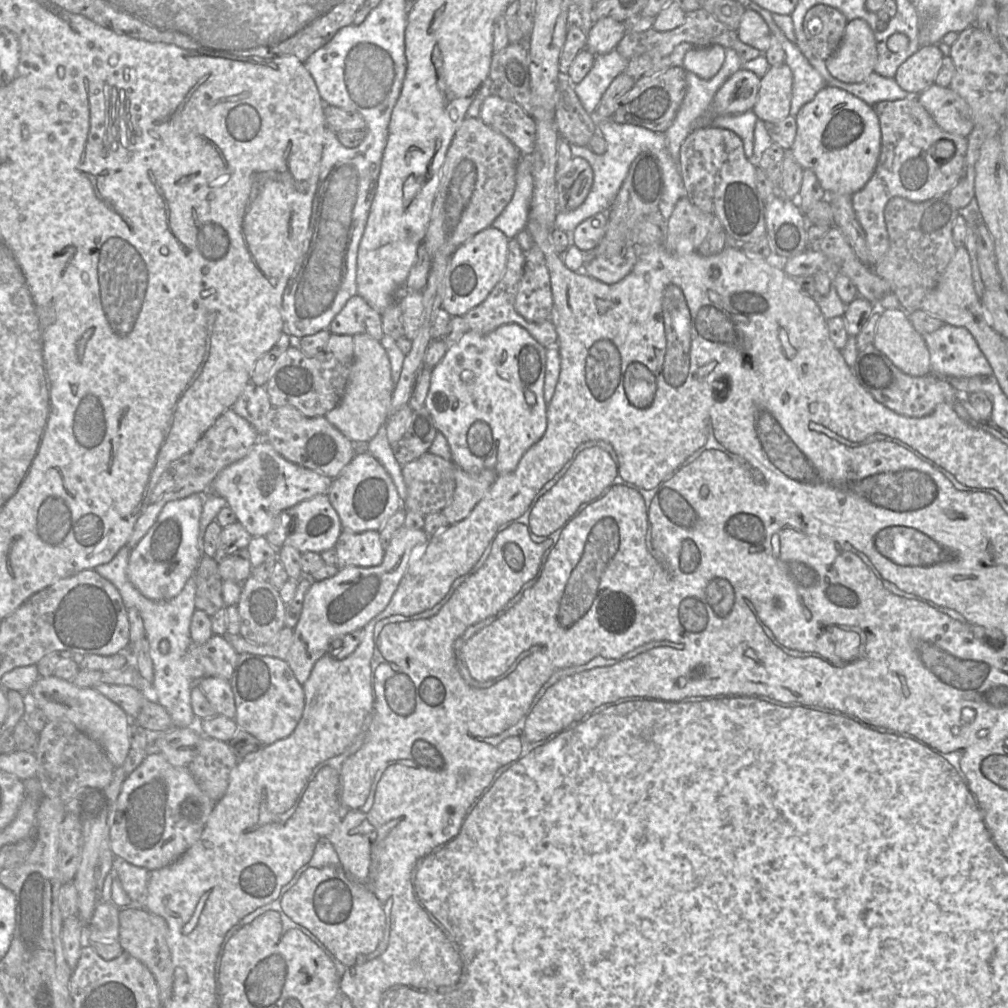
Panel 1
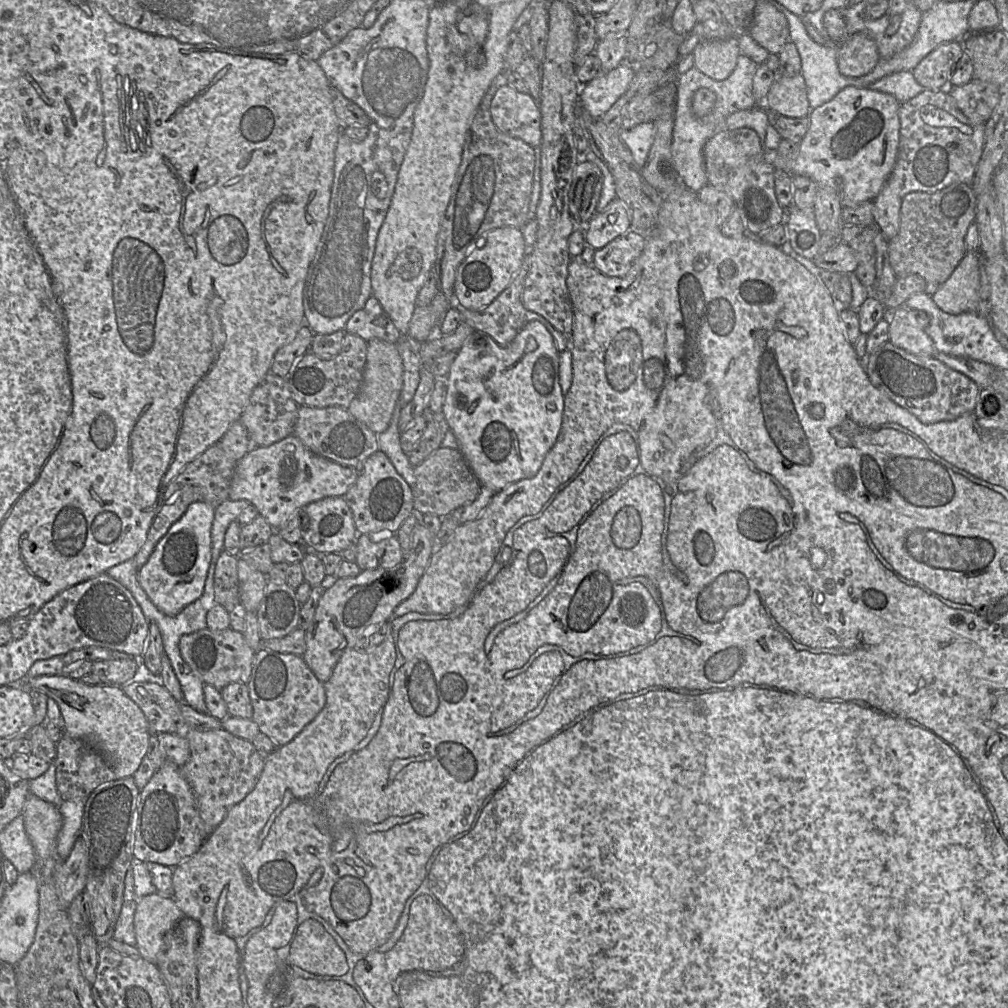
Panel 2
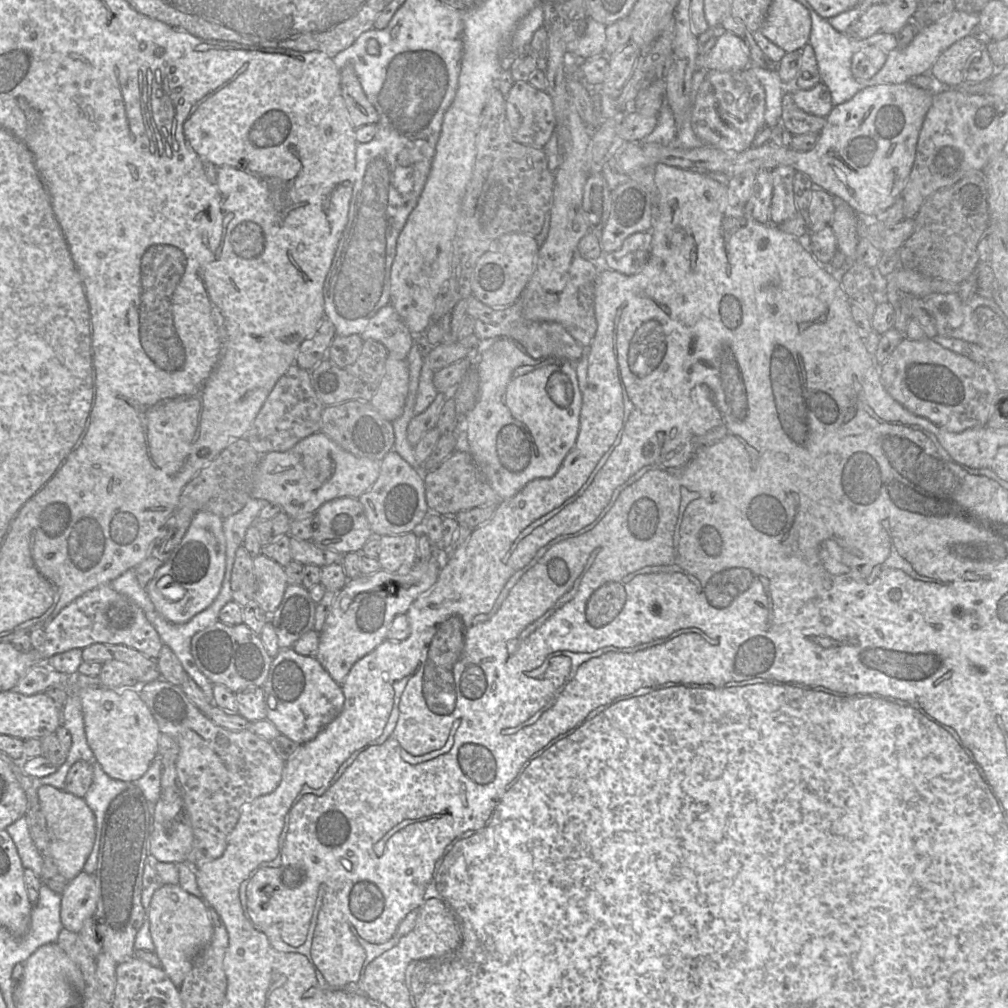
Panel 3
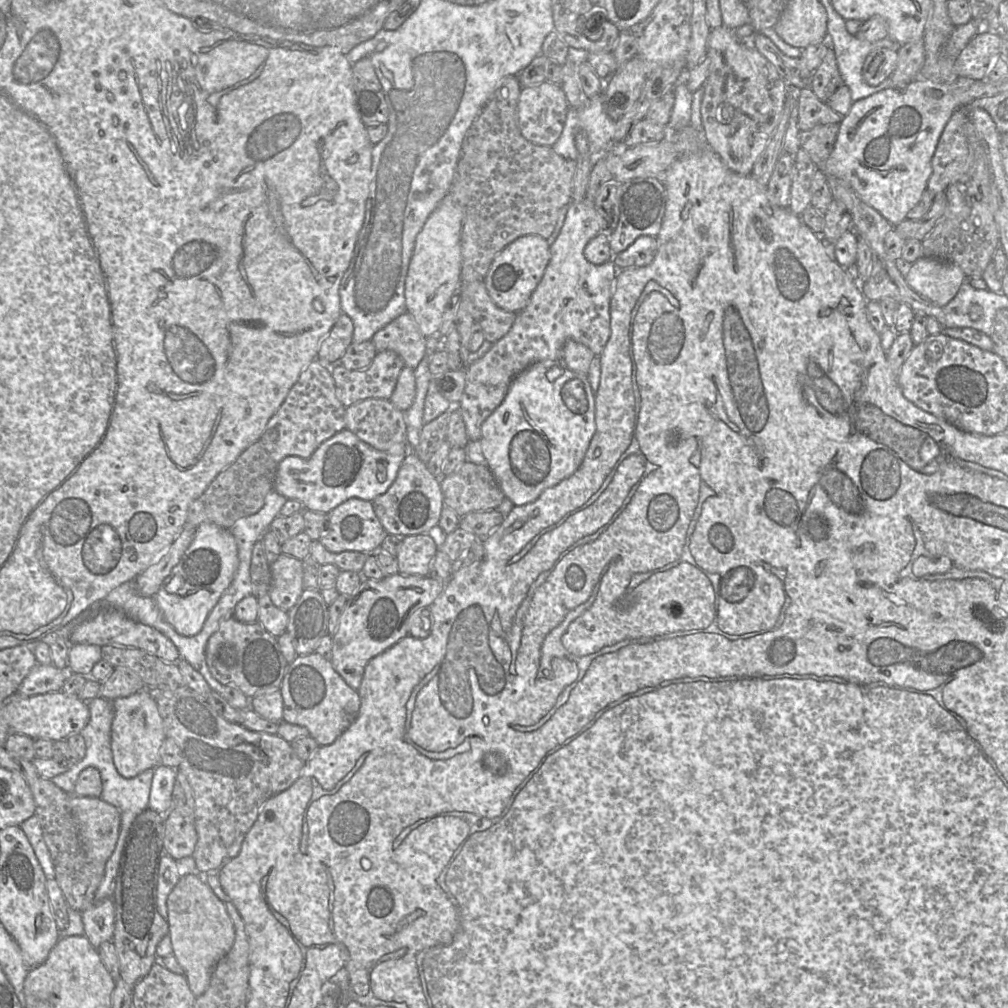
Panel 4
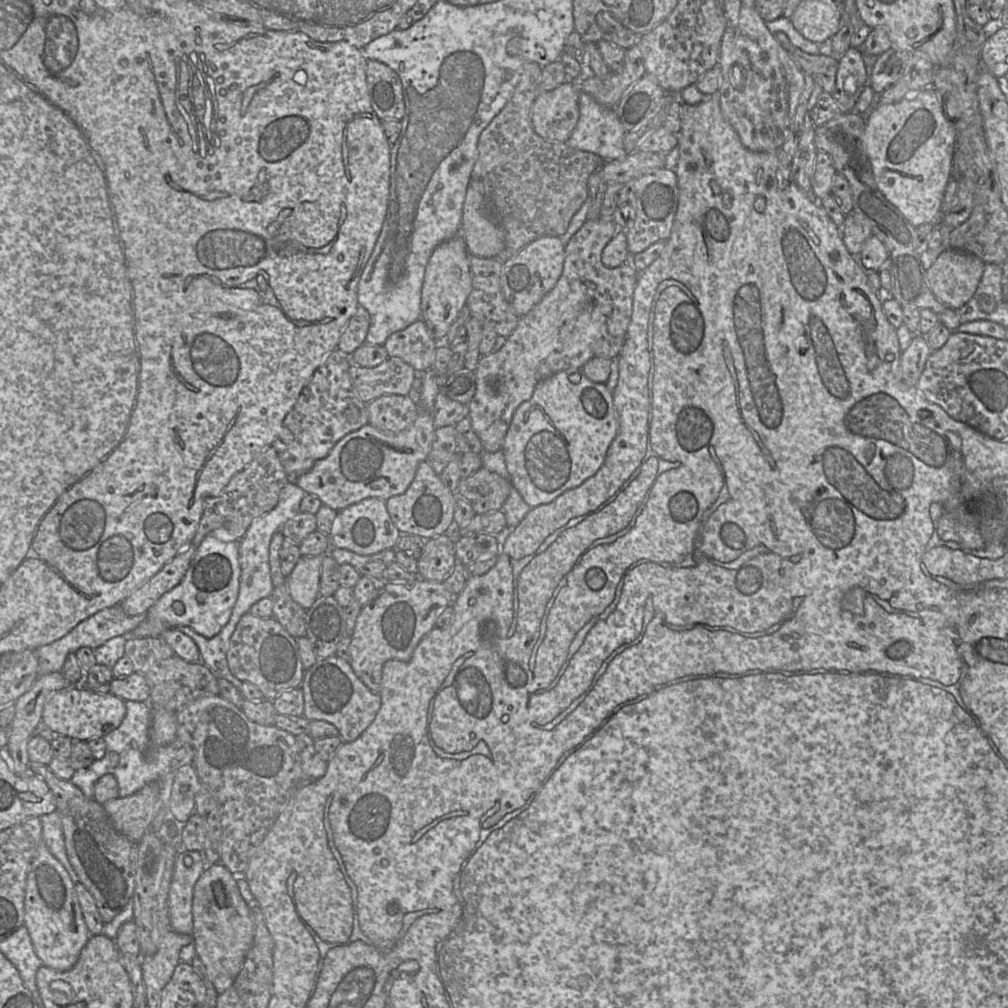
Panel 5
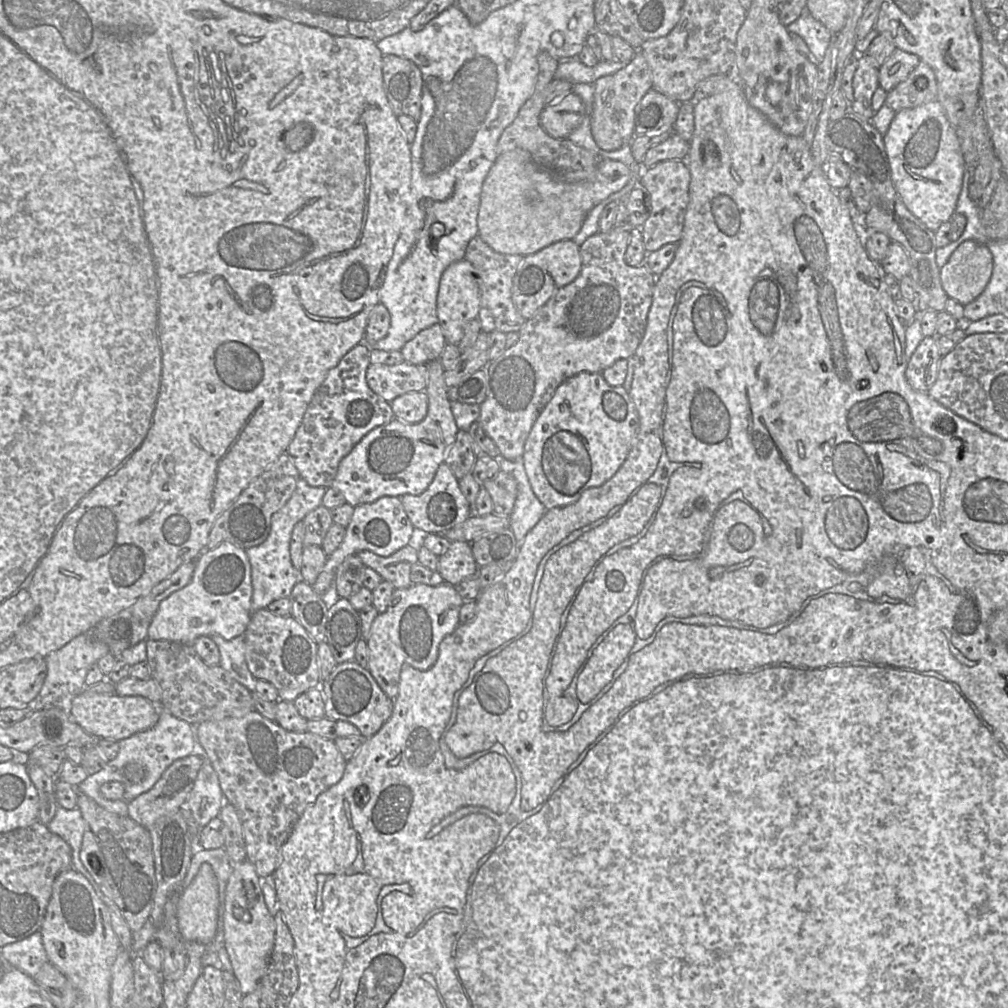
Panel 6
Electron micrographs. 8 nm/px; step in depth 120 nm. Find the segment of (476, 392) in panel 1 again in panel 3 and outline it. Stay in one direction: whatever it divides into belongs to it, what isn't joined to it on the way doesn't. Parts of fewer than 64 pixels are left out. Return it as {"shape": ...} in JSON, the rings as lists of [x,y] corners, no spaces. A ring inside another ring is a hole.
{"shape":[[[508,338],[488,340],[474,365],[479,373],[480,396],[463,421],[469,453],[498,497],[505,500],[515,496],[529,482],[557,473],[578,437],[582,391],[573,363],[557,356],[532,358]]]}

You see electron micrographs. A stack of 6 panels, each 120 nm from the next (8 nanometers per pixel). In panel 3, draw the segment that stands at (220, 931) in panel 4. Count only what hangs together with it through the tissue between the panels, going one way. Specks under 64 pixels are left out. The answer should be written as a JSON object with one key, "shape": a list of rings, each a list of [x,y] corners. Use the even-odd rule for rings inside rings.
{"shape":[[[178,883],[163,885],[151,897],[146,922],[161,967],[176,986],[180,986],[192,968],[194,958],[210,943],[214,920],[219,918],[201,896],[186,892]]]}

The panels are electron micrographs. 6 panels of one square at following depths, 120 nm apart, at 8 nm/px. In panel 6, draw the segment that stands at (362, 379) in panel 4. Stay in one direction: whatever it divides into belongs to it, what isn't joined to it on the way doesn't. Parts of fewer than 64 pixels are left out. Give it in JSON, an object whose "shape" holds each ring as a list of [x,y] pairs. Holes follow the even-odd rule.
{"shape":[[[406,361],[395,365],[373,365],[366,372],[369,388],[387,402],[409,393],[425,391],[428,383],[427,366]]]}

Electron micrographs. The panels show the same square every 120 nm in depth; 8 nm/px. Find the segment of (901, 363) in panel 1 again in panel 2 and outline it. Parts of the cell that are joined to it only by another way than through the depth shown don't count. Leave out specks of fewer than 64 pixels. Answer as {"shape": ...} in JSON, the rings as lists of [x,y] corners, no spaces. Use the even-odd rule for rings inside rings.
{"shape":[[[906,306],[887,311],[885,319],[890,323],[889,341],[911,354],[935,357],[934,342],[920,326],[914,311]]]}

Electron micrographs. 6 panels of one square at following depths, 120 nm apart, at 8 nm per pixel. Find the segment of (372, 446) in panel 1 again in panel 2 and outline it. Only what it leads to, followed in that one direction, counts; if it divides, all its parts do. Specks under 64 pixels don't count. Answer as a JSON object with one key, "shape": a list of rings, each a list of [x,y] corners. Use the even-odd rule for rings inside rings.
{"shape":[[[399,400],[397,401],[395,410],[392,415],[391,422],[388,426],[388,428],[380,433],[378,435],[378,448],[379,451],[382,451],[387,455],[387,457],[390,459],[391,463],[395,467],[398,474],[406,481],[407,484],[409,484],[410,487],[412,487],[415,483],[415,477],[414,477],[414,466],[410,463],[410,461],[407,458],[407,455],[403,451],[400,443],[400,431],[399,431],[399,417],[400,412],[402,408],[404,408],[406,404],[402,404],[400,406]]]}

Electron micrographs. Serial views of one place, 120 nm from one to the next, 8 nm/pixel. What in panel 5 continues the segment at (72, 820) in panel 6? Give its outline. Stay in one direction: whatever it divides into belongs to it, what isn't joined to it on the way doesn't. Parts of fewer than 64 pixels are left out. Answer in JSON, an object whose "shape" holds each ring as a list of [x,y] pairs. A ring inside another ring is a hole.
{"shape":[[[52,812],[43,814],[39,818],[42,823],[42,840],[44,844],[54,858],[59,860],[67,870],[73,883],[79,882],[66,854],[61,816],[58,812]]]}

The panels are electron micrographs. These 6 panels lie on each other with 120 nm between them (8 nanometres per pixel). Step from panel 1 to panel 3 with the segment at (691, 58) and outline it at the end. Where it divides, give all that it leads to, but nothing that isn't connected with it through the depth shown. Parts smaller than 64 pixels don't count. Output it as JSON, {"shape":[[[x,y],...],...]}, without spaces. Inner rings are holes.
{"shape":[[[725,32],[720,34],[713,48],[703,59],[705,70],[722,72],[739,71],[747,68],[751,53],[746,42],[740,37]]]}

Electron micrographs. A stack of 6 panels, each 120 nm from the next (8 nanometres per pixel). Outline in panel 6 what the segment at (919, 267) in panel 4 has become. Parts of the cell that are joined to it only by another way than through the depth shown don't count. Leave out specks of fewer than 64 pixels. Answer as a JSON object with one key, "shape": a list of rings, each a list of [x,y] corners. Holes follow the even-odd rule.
{"shape":[[[968,240],[960,244],[940,268],[942,287],[950,299],[963,306],[983,292],[993,270],[993,256],[986,244]]]}

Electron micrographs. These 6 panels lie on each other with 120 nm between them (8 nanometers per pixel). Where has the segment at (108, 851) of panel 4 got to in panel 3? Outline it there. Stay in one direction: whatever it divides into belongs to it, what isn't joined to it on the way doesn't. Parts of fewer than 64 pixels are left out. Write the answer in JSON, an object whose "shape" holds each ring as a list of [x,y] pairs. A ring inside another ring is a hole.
{"shape":[[[42,785],[38,789],[41,811],[50,836],[50,855],[65,879],[72,880],[84,871],[96,839],[96,819],[83,797],[75,796],[53,786]]]}

